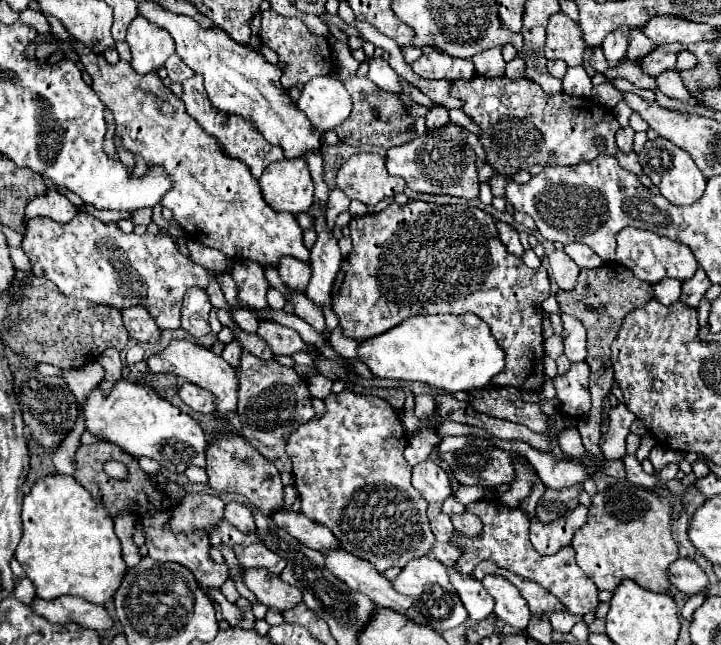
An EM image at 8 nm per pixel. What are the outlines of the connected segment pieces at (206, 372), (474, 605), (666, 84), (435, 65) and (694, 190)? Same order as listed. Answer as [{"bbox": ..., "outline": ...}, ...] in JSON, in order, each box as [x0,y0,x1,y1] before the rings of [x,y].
[{"bbox":[147,340,237,416],"outline":[[[171,340],[169,346],[147,358],[147,366],[153,372],[171,372],[175,376],[181,376],[217,396],[217,414],[225,416],[227,412],[237,408],[237,376],[235,370],[217,354],[213,354],[209,348],[201,344],[193,344],[189,340]]]},{"bbox":[449,566,493,620],"outline":[[[453,566],[449,570],[449,580],[457,590],[465,610],[469,612],[469,620],[483,620],[493,612],[493,600],[483,588],[483,584],[475,576],[459,576]]]},{"bbox":[657,72,703,108],"outline":[[[665,72],[665,74],[661,74],[661,76],[657,78],[657,88],[659,88],[665,96],[675,98],[675,100],[687,104],[687,106],[693,106],[693,108],[701,108],[701,106],[703,106],[703,104],[699,104],[699,102],[687,92],[687,88],[683,86],[683,82],[681,82],[681,78],[679,78],[679,72]]]},{"bbox":[411,48,475,82],"outline":[[[427,48],[423,56],[417,62],[413,62],[411,70],[427,80],[455,82],[455,80],[471,80],[475,76],[475,68],[471,60],[453,58],[433,48]]]},{"bbox":[639,138,705,206],"outline":[[[665,138],[647,140],[643,150],[639,152],[639,164],[643,166],[643,172],[647,176],[651,176],[653,184],[659,186],[661,194],[671,204],[677,204],[677,206],[691,204],[691,202],[699,200],[699,196],[703,196],[703,192],[705,192],[705,176],[693,162],[693,158],[683,148],[675,146],[671,140],[665,140]]]}]

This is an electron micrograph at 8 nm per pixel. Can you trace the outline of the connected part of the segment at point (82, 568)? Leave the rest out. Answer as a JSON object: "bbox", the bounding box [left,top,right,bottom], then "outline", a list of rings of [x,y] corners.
{"bbox":[15,474,125,604],"outline":[[[53,474],[37,480],[23,502],[23,536],[15,558],[23,566],[27,578],[37,590],[37,598],[55,600],[63,594],[79,596],[93,604],[105,604],[113,598],[125,574],[125,562],[121,558],[121,542],[113,532],[113,518],[109,512],[93,500],[93,496],[73,478],[65,474]]]}

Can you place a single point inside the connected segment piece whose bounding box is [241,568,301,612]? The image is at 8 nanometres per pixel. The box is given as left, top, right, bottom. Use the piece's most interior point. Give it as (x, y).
(270, 590)

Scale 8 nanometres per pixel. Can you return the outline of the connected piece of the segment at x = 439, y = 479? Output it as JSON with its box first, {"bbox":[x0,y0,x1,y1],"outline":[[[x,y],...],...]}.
{"bbox":[413,460,451,502],"outline":[[[429,460],[413,466],[413,488],[421,492],[427,502],[443,502],[451,494],[445,470]]]}

